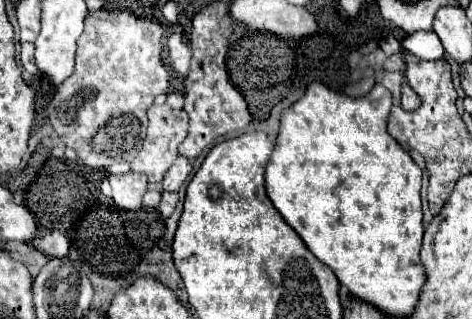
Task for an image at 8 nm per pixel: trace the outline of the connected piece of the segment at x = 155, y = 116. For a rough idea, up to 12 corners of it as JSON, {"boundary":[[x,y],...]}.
{"boundary":[[148,109],[148,133],[132,171],[158,183],[178,157],[188,115]]}

